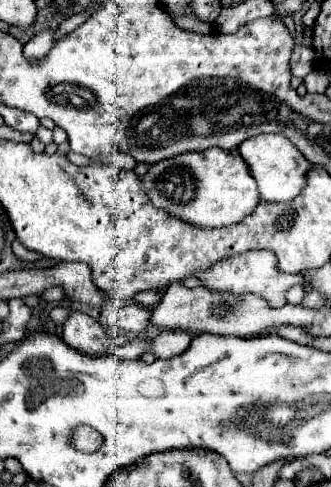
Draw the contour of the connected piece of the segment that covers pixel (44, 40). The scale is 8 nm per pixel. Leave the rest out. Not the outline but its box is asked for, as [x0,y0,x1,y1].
[24,30,54,62]

